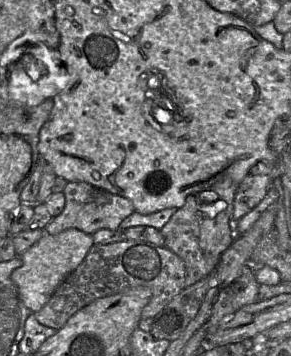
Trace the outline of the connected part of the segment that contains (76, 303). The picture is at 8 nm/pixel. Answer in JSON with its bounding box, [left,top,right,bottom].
[34,240,185,329]

